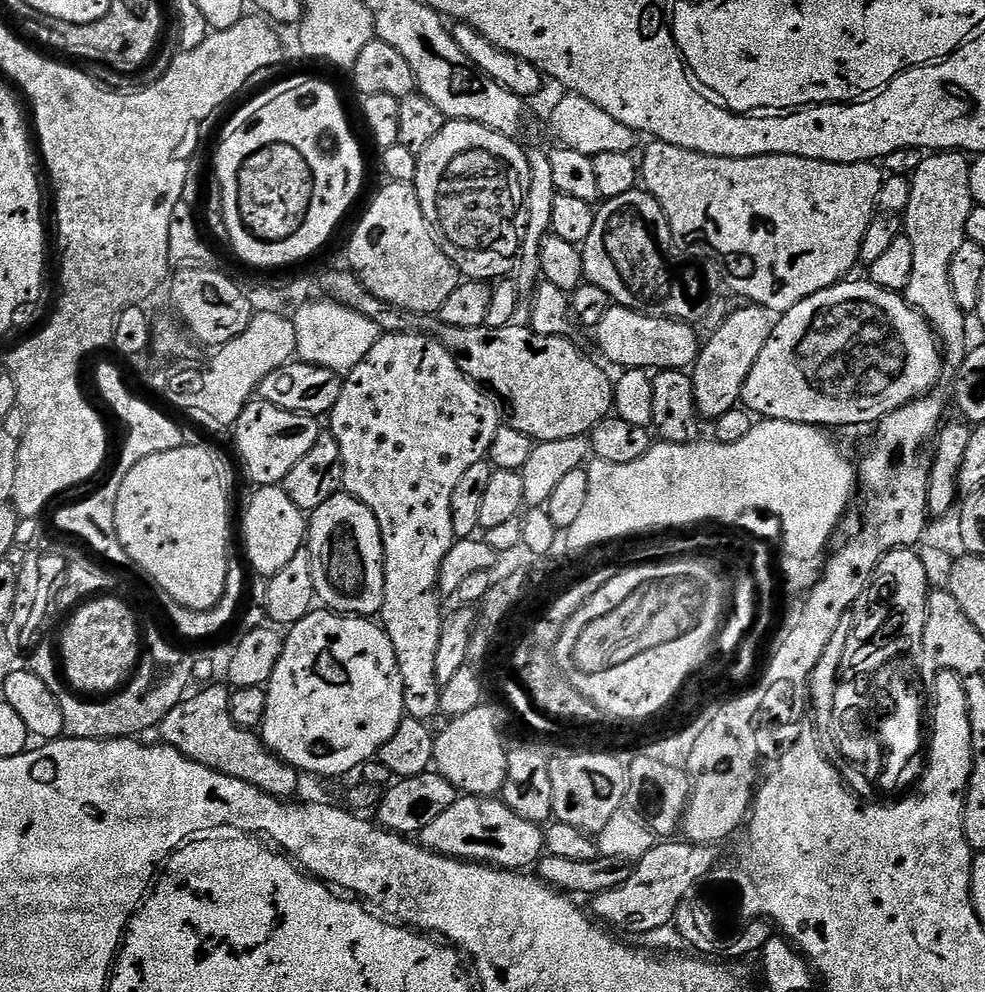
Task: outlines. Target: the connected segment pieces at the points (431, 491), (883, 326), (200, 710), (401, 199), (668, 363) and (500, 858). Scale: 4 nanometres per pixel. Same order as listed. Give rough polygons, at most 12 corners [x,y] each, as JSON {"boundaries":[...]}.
{"boundaries":[[[384,334],[330,413],[384,547],[407,719],[434,678],[450,502],[502,426],[431,336]],[[845,279],[773,323],[766,420],[883,420],[945,371],[901,293]],[[209,683],[159,739],[187,760],[291,801],[301,773],[230,718]],[[385,183],[348,244],[364,288],[439,313],[458,273],[412,184]],[[609,306],[594,330],[617,369],[688,370],[691,323]],[[461,795],[418,833],[440,856],[528,870],[544,828]]]}

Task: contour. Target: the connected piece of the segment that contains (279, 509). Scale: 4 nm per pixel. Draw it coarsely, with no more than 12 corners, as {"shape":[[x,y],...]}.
{"shape":[[283,487],[244,508],[244,552],[270,578],[305,547],[306,513]]}

